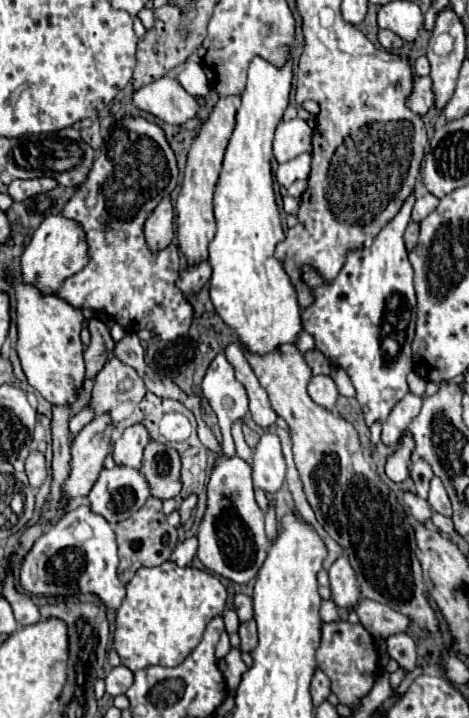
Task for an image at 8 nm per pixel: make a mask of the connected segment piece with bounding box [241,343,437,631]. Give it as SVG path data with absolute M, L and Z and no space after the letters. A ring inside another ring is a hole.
M245 345L241 347L261 387L267 391L273 411L289 425L295 465L301 473L307 499L317 521L349 555L361 595L411 617L419 627L437 631L437 617L425 599L423 573L415 557L417 541L413 525L397 497L389 495L389 485L371 471L353 425L311 401L307 395L311 367L297 345L279 345L269 355L255 355Z

